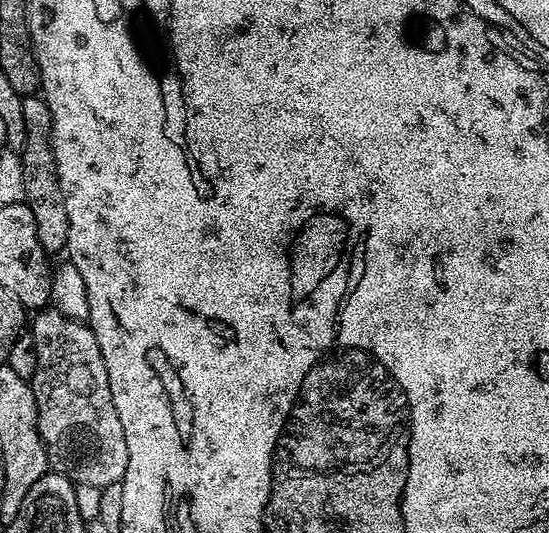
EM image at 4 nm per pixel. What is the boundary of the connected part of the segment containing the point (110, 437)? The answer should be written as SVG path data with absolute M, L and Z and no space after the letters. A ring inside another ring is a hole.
M40 309L35 312L36 320L31 320L30 338L32 346L36 349L36 374L32 383L32 392L36 398L36 408L38 409L38 429L40 436L44 442L44 448L48 454L49 468L57 475L65 475L71 479L73 483L79 485L85 483L91 487L105 487L106 485L114 485L123 480L126 473L126 461L128 454L126 453L126 433L122 433L122 421L118 421L118 409L114 409L114 397L110 393L110 381L106 373L106 365L102 361L102 353L98 349L98 341L94 337L91 326L87 322L78 319L69 319L63 311L59 309Z

